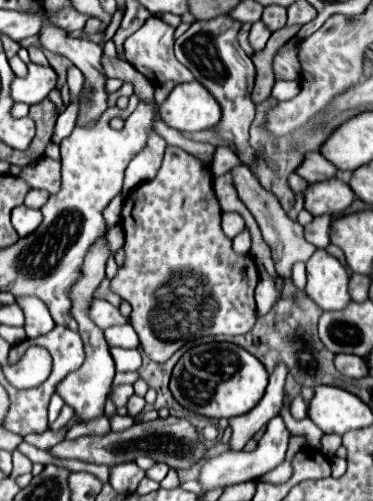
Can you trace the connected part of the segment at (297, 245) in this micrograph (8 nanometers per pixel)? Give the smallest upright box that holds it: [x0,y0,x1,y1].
[232,166,316,280]

